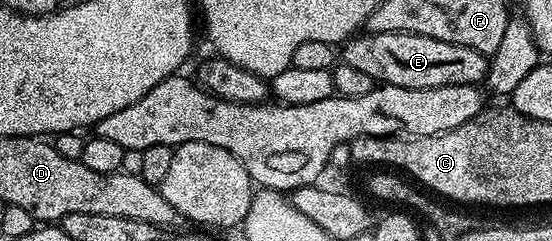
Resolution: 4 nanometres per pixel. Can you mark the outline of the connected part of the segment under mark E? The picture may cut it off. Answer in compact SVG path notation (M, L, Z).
M407 31L358 33L340 47L341 62L368 73L379 84L391 83L404 89L432 89L440 85L481 84L486 77L487 56L476 49Z

